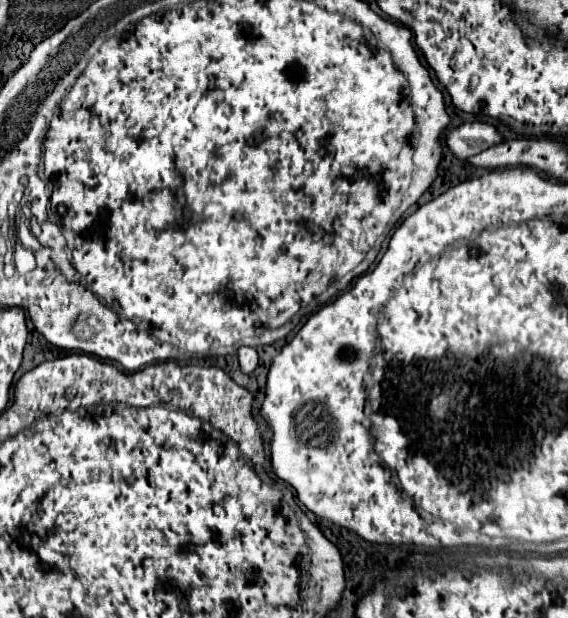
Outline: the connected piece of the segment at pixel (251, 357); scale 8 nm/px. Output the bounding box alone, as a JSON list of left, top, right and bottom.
[238,346,258,374]

